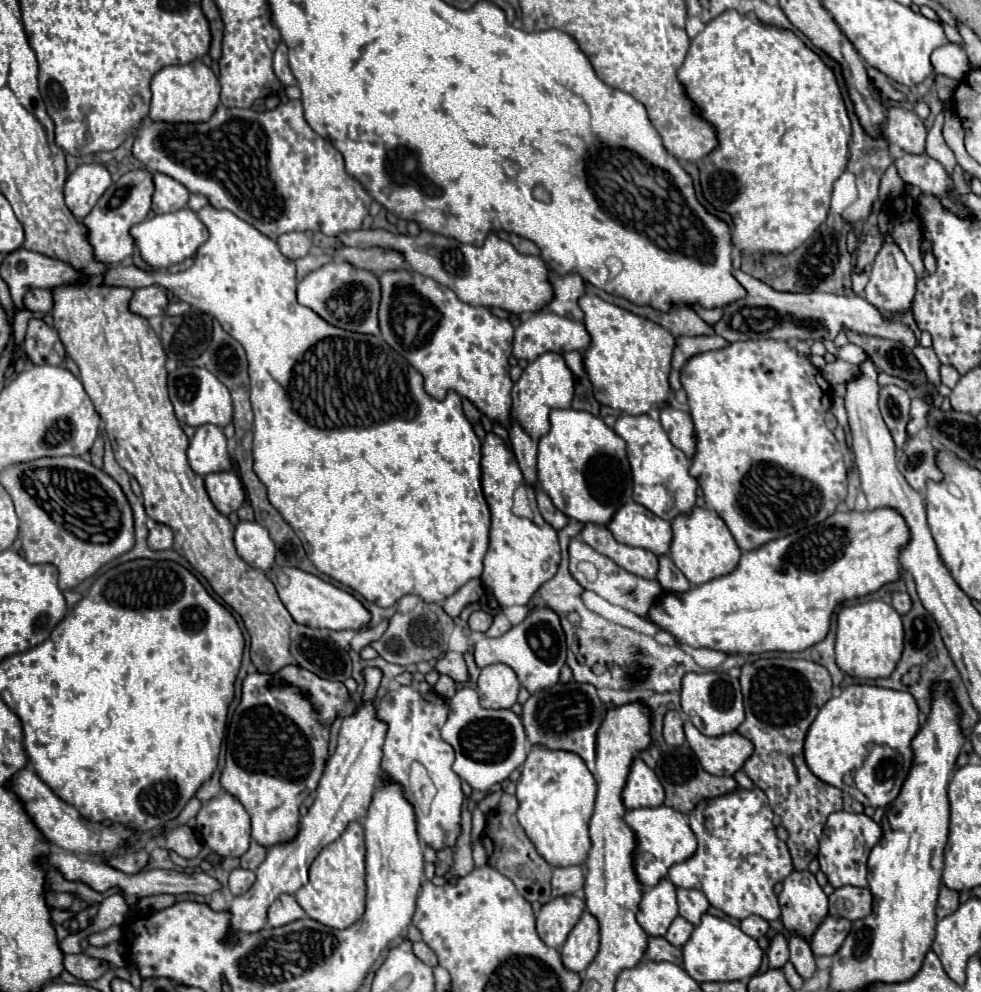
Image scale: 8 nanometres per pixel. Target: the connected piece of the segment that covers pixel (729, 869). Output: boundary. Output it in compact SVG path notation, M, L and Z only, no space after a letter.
M761 789L735 793L701 801L689 815L689 825L697 837L697 853L669 869L669 879L675 887L699 889L709 903L733 919L759 915L767 921L779 919L781 909L775 895L775 885L791 875L791 855L775 833L771 823L773 811L767 795Z

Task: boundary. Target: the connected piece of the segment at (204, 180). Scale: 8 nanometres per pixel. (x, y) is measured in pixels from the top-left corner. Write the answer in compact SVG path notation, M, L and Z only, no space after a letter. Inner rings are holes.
M287 101L279 107L275 107L273 111L253 111L253 109L229 109L225 105L219 105L215 115L207 121L207 123L153 123L149 127L141 127L137 137L135 137L135 145L133 145L133 155L151 171L157 173L165 173L173 179L177 179L179 183L183 183L191 193L199 193L205 195L209 199L211 207L217 209L227 209L233 211L239 219L245 219L249 225L253 225L255 229L259 229L263 235L267 235L269 239L277 239L283 233L291 233L291 231L321 231L325 235L337 235L343 231L353 231L357 227L361 227L361 221L365 219L365 215L369 213L369 205L371 205L371 197L369 193L361 187L359 181L355 181L353 177L349 177L345 173L343 167L343 155L331 145L331 141L321 139L305 121L303 117L303 105L301 101Z

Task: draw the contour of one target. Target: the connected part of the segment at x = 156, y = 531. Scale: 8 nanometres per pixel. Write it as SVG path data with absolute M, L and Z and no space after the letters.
M153 525L153 529L149 531L149 537L147 537L147 543L153 551L159 551L159 549L171 549L173 545L173 531L167 527L167 525Z

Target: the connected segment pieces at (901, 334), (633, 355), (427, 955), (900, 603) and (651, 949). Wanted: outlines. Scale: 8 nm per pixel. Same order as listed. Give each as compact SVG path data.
M741 269L733 271L737 281L747 289L747 297L731 303L725 309L723 319L713 327L717 335L725 337L727 341L749 341L749 339L777 339L777 341L833 341L845 329L857 335L877 335L887 339L897 339L909 345L923 365L931 383L939 385L939 359L933 349L923 349L915 345L915 335L903 325L899 319L885 321L883 315L869 305L863 297L847 297L847 295L833 295L833 293L787 293L787 291L773 291L767 283L753 279L751 275L743 273Z
M583 295L579 305L585 313L585 327L591 335L591 345L583 353L585 369L593 383L595 399L601 405L617 407L629 415L645 415L653 407L669 405L671 359L677 345L675 335L661 325L639 317L627 309L599 299L597 295Z
M423 941L413 943L413 953L415 953L425 965L429 965L429 967L437 967L437 955L433 953L433 949L431 949L427 943L423 943Z
M903 591L903 593L895 593L893 595L893 603L891 603L893 607L895 607L895 611L899 613L899 615L907 615L909 611L911 611L911 607L913 607L913 603L911 603L911 597Z
M649 937L645 959L647 961L669 961L669 963L681 965L681 949L671 945L665 937Z

